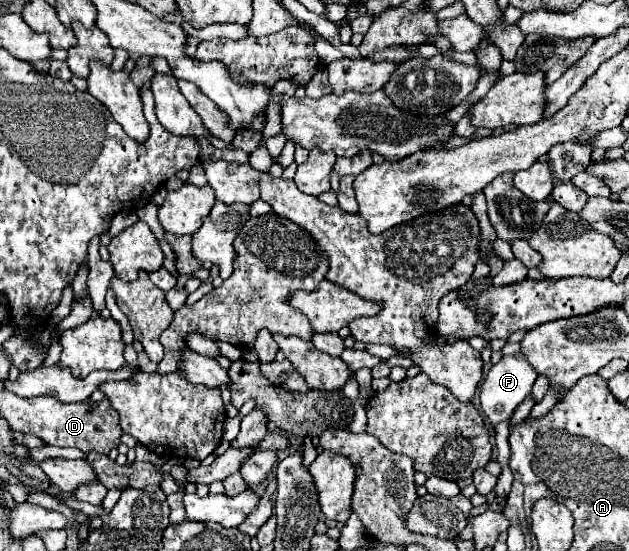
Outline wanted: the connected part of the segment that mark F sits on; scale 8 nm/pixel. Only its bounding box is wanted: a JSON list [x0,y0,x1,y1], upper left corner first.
[480,355,538,425]

